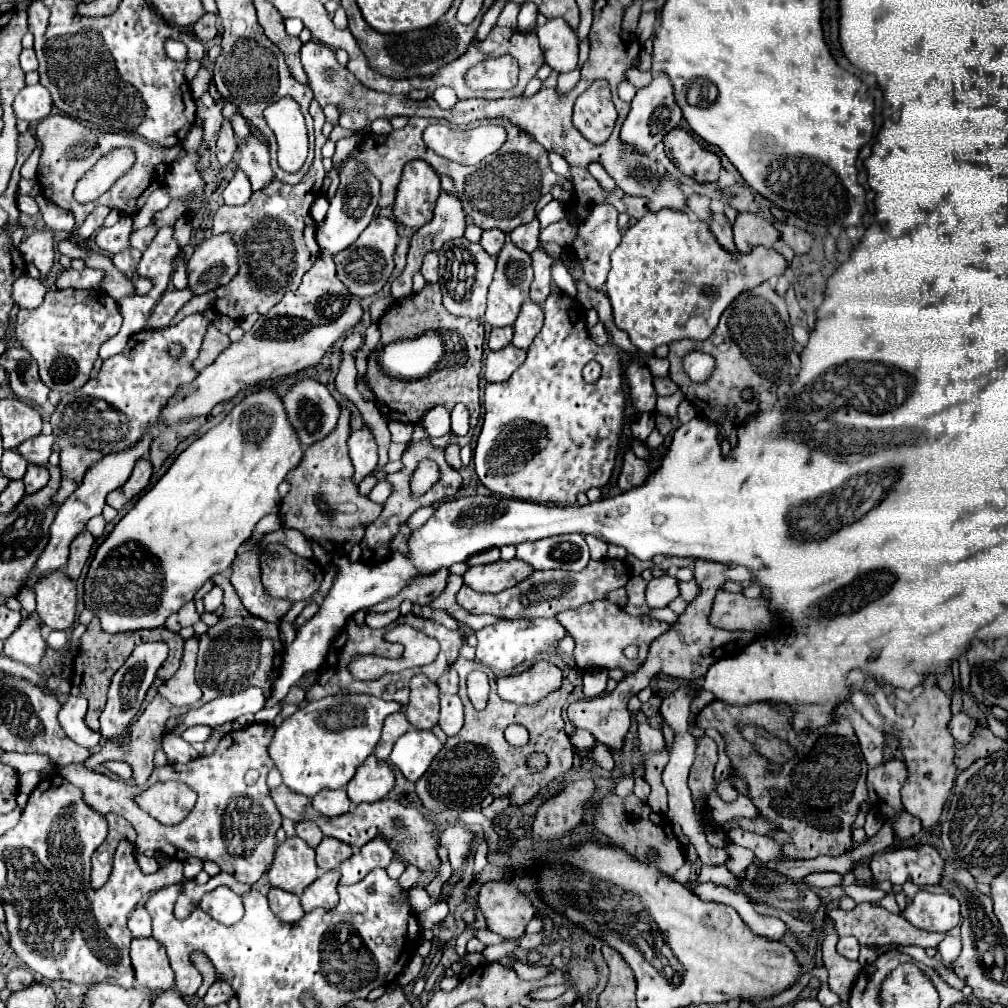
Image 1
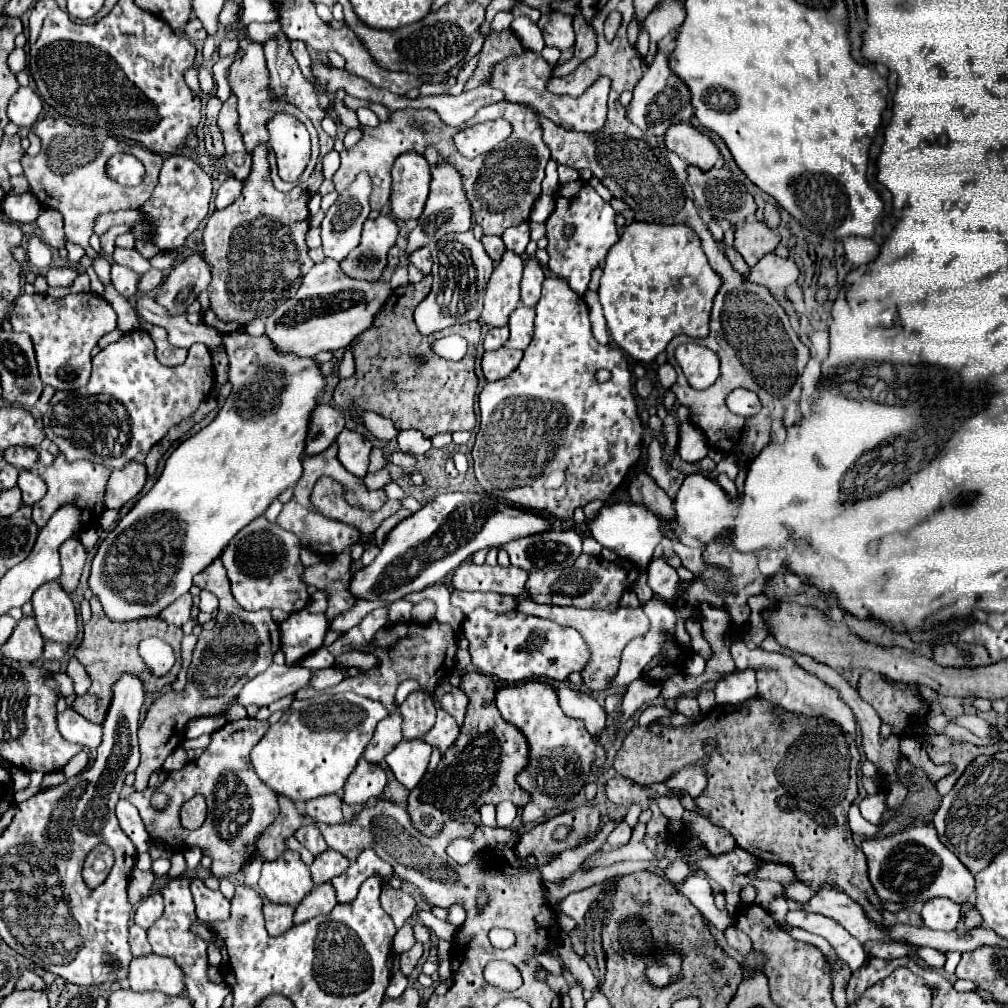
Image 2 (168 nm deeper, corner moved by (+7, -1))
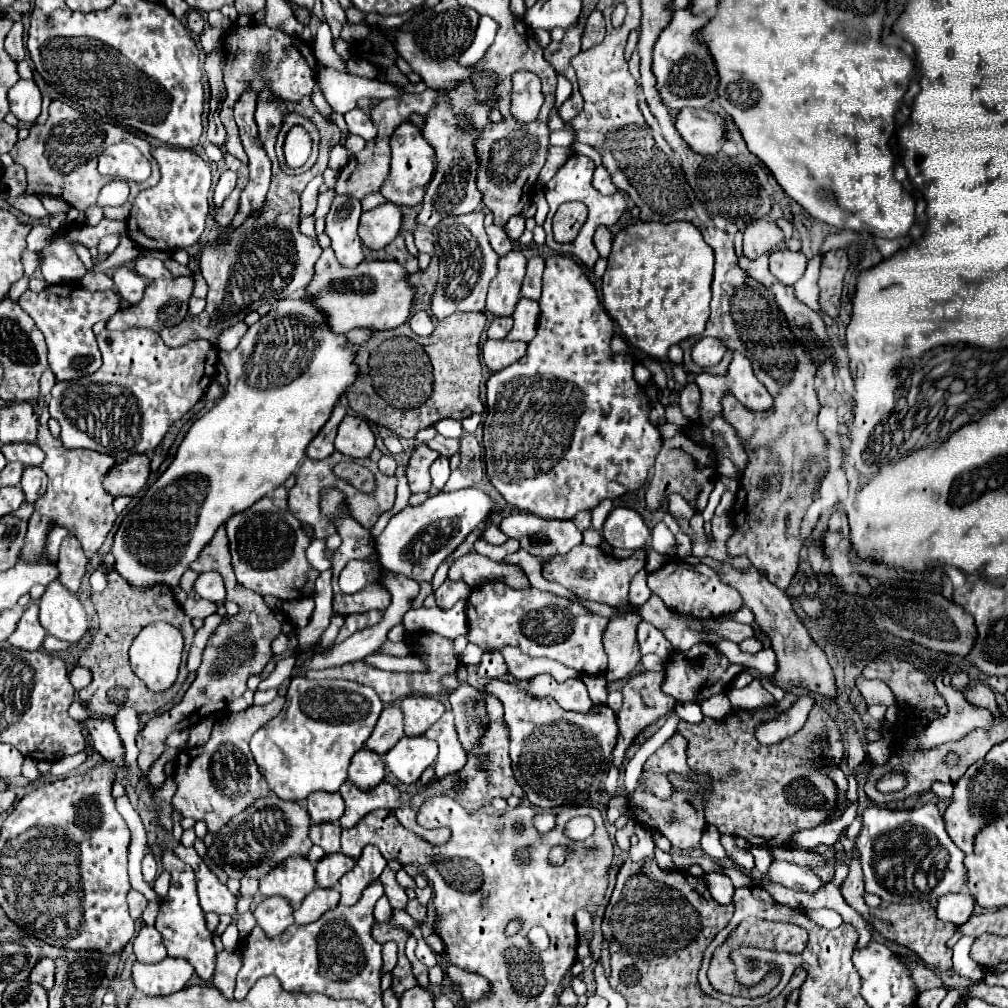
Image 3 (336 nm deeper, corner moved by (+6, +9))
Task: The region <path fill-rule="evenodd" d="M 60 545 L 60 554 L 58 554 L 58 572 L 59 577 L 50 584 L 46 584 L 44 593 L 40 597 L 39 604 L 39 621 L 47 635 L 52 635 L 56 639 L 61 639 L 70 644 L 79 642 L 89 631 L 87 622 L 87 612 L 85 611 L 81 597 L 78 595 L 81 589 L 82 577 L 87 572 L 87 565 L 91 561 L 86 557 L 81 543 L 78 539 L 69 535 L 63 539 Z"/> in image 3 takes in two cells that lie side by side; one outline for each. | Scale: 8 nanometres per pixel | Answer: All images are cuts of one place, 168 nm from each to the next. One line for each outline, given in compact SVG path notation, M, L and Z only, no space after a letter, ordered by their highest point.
M69 535L63 539L58 554L58 572L60 583L71 593L78 594L81 589L82 577L87 572L87 565L91 561L86 557L78 539Z
M58 578L45 587L38 601L43 630L67 643L79 642L89 631L80 595L68 591Z

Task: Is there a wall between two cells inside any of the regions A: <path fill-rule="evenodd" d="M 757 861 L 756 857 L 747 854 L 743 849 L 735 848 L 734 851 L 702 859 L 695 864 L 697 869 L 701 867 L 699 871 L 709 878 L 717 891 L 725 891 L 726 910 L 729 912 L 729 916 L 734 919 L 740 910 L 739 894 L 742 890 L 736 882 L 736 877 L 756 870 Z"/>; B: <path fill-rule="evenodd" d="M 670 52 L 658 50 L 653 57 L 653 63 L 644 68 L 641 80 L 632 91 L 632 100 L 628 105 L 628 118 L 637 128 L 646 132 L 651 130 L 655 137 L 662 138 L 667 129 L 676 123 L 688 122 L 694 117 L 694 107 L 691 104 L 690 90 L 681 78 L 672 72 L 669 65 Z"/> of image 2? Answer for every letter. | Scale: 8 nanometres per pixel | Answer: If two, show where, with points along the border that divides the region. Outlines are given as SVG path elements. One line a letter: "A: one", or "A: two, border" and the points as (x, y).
A: one
B: one

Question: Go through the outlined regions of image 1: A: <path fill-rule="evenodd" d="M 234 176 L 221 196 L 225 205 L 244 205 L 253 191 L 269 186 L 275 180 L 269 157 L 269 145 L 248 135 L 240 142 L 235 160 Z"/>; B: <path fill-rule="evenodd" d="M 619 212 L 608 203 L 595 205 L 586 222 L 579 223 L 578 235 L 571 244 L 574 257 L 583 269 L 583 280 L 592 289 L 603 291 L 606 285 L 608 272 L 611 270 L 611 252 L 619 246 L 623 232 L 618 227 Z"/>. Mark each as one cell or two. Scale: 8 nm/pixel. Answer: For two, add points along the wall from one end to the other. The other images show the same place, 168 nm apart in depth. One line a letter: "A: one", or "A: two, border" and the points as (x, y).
A: two, border (235, 166), (243, 172), (253, 190)
B: one

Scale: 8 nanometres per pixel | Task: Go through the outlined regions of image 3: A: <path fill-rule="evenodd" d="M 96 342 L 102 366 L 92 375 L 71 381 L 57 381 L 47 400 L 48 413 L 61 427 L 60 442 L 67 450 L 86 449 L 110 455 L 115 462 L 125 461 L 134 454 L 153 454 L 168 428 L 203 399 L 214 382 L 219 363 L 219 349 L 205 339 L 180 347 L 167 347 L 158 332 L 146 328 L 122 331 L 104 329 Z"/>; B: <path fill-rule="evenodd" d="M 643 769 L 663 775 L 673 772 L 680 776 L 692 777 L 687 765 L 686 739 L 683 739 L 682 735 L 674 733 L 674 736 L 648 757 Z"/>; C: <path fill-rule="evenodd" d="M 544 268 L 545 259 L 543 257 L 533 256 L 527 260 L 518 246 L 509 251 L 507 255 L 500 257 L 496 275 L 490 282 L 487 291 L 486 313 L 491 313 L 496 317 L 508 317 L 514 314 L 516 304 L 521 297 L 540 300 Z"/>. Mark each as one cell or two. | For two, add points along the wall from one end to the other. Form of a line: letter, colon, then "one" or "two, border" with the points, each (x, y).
A: one
B: one
C: two, border (527, 260), (520, 286), (521, 296)

